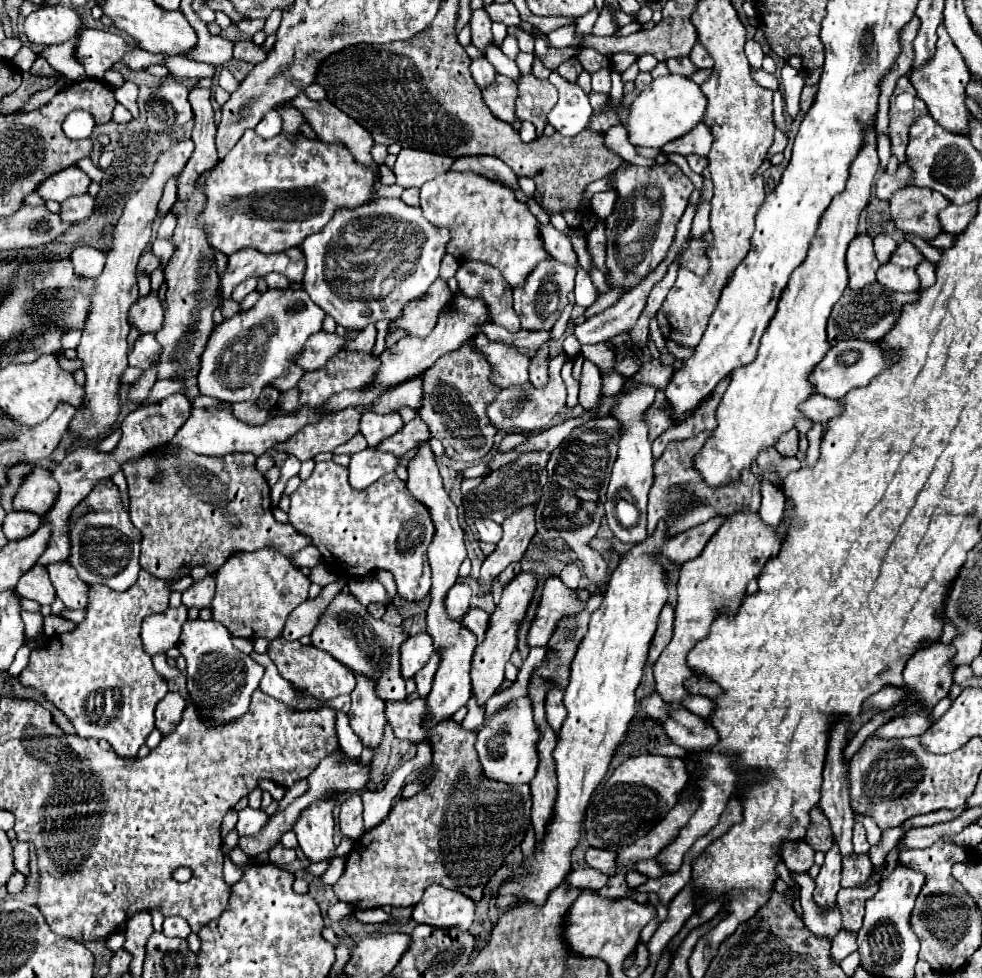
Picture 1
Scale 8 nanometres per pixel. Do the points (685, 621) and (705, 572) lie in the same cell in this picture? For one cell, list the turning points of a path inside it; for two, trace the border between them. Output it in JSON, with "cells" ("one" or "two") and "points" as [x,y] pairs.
{"cells":"one","points":[[689,615]]}

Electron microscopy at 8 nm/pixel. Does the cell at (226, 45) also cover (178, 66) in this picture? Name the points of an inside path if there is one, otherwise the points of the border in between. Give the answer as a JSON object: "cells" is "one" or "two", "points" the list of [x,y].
{"cells":"two","points":[[183,56],[193,61],[210,64],[218,69]]}

